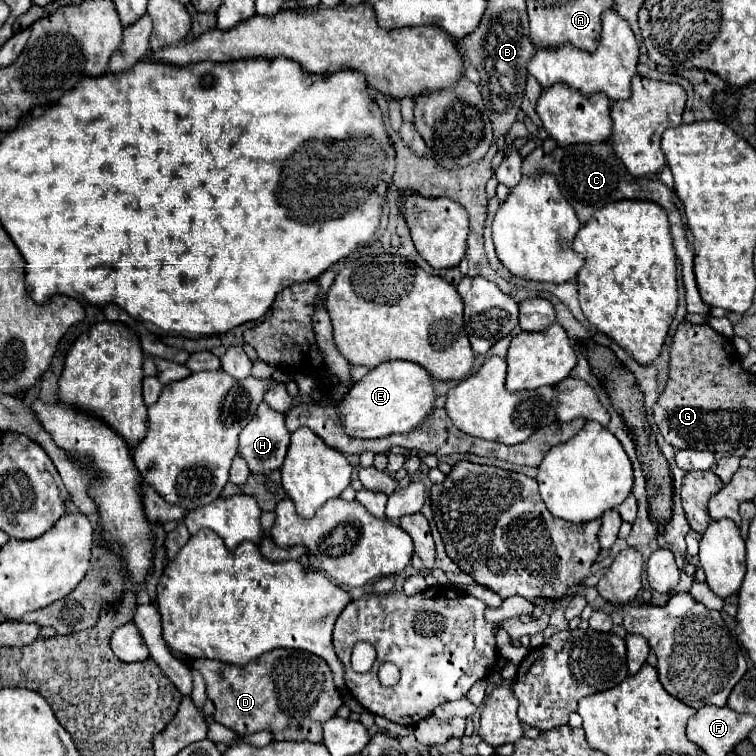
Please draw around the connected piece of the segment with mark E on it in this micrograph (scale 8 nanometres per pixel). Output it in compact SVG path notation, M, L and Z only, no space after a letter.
M389 360L369 370L349 392L339 400L339 420L347 436L353 438L383 438L395 432L417 428L431 412L435 400L433 380L425 368L415 362Z

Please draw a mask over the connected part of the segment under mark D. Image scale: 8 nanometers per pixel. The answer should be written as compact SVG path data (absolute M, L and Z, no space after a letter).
M277 648L271 652L265 652L257 660L251 660L245 666L237 664L225 664L219 660L207 660L197 658L193 660L193 666L203 674L207 696L215 704L213 720L227 726L229 730L247 736L261 730L267 730L273 734L273 740L299 740L299 742L321 742L321 726L325 720L337 714L337 710L343 704L343 698L339 690L333 684L333 674L329 664L305 650L289 650L289 648Z

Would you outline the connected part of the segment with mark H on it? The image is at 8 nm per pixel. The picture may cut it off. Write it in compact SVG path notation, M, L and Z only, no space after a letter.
M261 402L257 414L239 434L239 456L245 458L251 472L279 470L289 448L289 436L283 414Z

